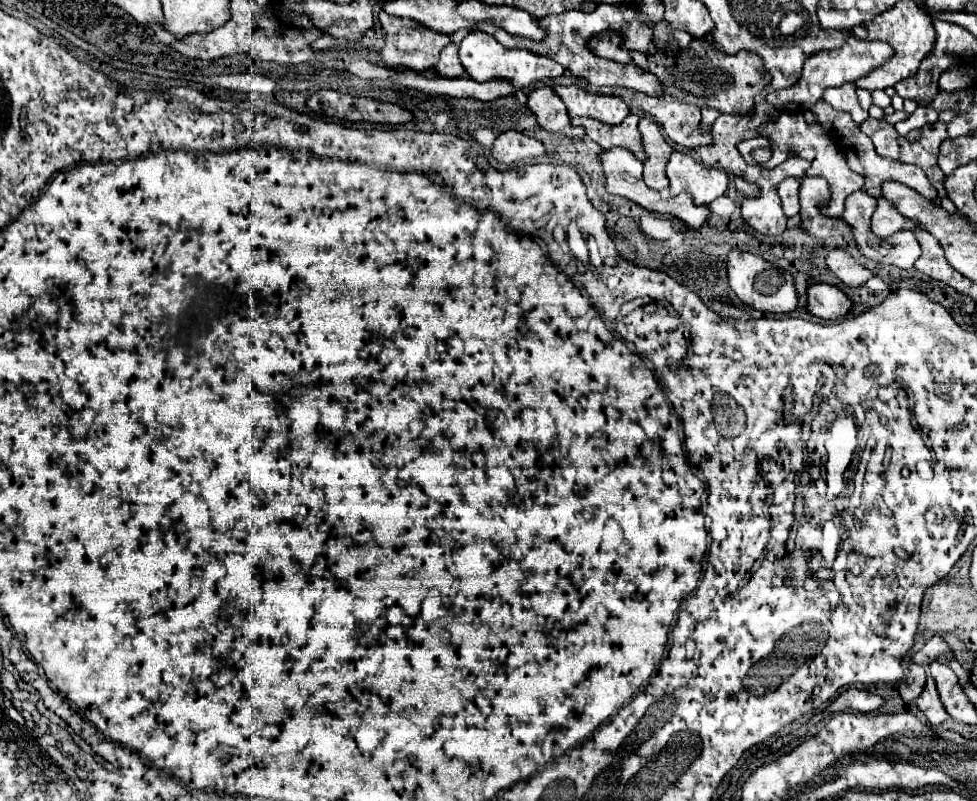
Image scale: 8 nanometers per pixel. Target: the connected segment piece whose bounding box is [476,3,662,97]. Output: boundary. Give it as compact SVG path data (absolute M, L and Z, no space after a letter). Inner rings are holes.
M602 3L592 13L564 11L560 15L548 15L548 19L536 19L536 23L540 23L540 27L544 27L544 31L546 31L546 37L542 41L532 41L532 39L524 39L524 37L518 37L518 35L508 35L502 27L492 27L490 23L478 23L476 31L480 29L480 31L486 31L486 33L494 35L508 49L528 49L532 53L546 55L546 57L558 61L566 69L566 73L570 73L574 77L586 77L594 87L618 85L618 87L628 87L628 89L634 89L634 91L642 91L650 97L662 93L662 83L652 73L642 71L634 63L622 65L622 63L598 57L592 51L588 51L588 47L586 47L590 35L596 35L596 33L602 33L602 31L620 31L620 33L624 31L622 37L624 37L624 47L626 49L644 51L644 53L656 51L656 45L652 41L652 23L646 23L646 25L640 23L636 13L628 5L604 5Z

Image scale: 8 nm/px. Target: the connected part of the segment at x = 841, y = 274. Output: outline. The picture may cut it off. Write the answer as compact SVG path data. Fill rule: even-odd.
M832 249L826 257L826 265L828 269L846 285L850 287L860 287L864 285L870 277L872 271L864 265L860 265L848 251L844 249Z

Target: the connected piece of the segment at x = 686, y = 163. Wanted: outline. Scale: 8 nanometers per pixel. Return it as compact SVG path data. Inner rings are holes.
M682 151L672 153L666 175L670 179L670 193L690 193L696 205L708 205L728 189L728 175L722 169L704 167L692 155Z

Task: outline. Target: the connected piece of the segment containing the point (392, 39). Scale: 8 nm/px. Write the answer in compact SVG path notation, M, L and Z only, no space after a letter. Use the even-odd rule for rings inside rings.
M380 11L378 21L380 21L380 27L382 27L384 39L386 39L386 45L384 45L384 49L380 51L380 55L382 55L382 59L384 59L388 65L406 65L406 67L416 69L416 71L432 69L432 67L438 63L440 51L450 43L450 35L436 33L436 31L432 31L432 29L428 29L428 27L416 25L414 19L402 19L402 17L394 17L394 15L388 15L388 13Z

